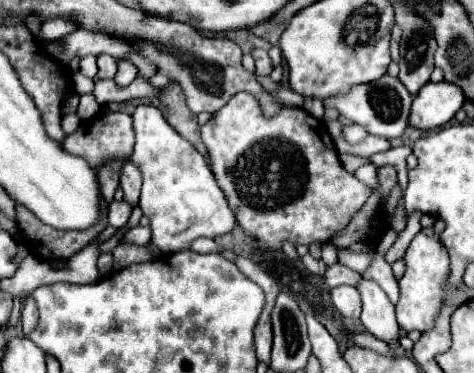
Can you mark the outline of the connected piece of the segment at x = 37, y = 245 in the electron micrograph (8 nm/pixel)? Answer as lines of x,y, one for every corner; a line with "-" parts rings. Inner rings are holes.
101,204
101,220
95,228
85,232
63,232
55,230
41,220
37,220
27,208
17,206
17,224
21,232
25,234
27,246
33,254
39,258
55,258
55,260
67,260
75,252
79,252
83,246
87,246
105,226
107,226
107,204

